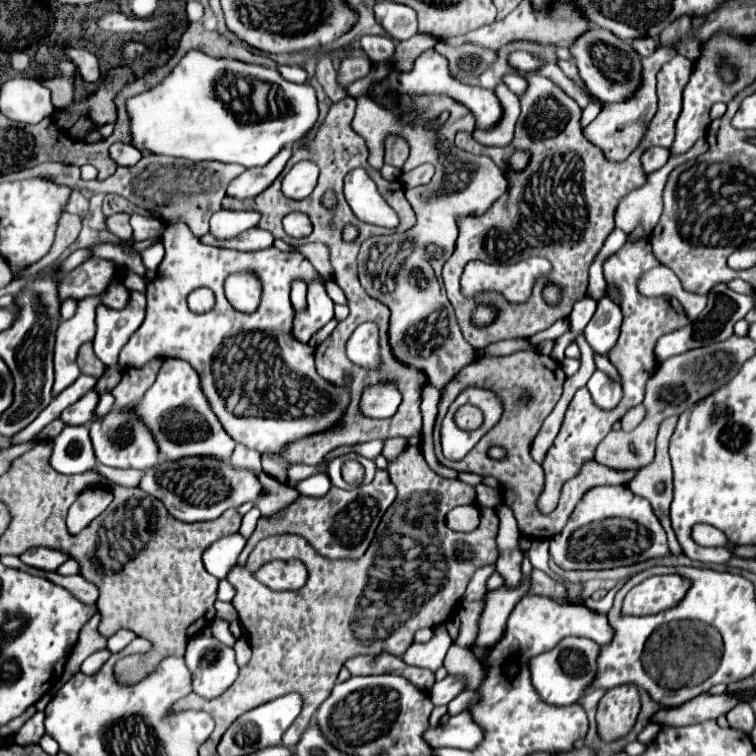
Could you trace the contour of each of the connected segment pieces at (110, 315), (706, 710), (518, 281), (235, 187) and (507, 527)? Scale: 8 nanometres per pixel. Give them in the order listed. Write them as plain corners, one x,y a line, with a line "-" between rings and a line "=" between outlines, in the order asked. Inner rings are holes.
131,292
129,304
123,310
113,310
105,304
97,306
97,334
93,348
99,360
115,366
121,348
135,334
145,318
145,294
=
729,692
717,696
703,694
699,698
693,698
691,702
685,702
683,706
679,706
679,710
663,708
659,714
653,716
653,722
659,722
661,726
687,726
705,720
717,720
719,716
729,714
741,702
743,700
739,696
731,696
=
527,258
527,260
511,264
511,266
497,266
497,264
487,264
487,262
475,260
465,266
465,272
461,276
461,292
467,298
473,298
473,294
481,294
481,292
499,292
511,304
523,304
531,298
535,282
541,276
547,276
549,272
551,272
551,264
545,258
=
291,148
279,152
273,162
269,162
263,168
249,168
245,170
239,178
235,178
229,188
227,188
227,196
231,198
255,198
257,194
261,194
265,188
269,188
273,184
273,180
281,174
281,170
285,168
287,160
291,156
=
503,502
497,504
497,516
501,524
499,524
499,534
497,534
499,560
495,568
505,578
505,586
517,586
521,580
521,562
525,558
525,552
519,548
521,534
517,530
513,512

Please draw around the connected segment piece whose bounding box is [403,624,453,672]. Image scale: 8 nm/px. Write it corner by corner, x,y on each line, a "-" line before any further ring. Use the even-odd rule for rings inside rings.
443,624
443,626
435,628
435,636
429,642
425,642
425,644
411,644
409,652
405,654
403,660
409,665
427,668
435,672
443,665
445,654
449,650
451,642
453,640
447,634
447,628

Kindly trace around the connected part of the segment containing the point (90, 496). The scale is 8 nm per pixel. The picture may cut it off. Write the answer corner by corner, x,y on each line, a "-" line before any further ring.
93,488
85,490
77,502
69,508
67,514
67,530
69,534
79,534
87,528
113,500
113,494
107,488

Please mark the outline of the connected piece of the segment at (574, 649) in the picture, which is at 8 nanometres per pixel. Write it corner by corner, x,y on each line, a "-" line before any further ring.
565,638
549,652
543,652
535,658
531,658
531,682
539,696
557,706
577,704
597,678
597,658
599,658
599,646
585,638

